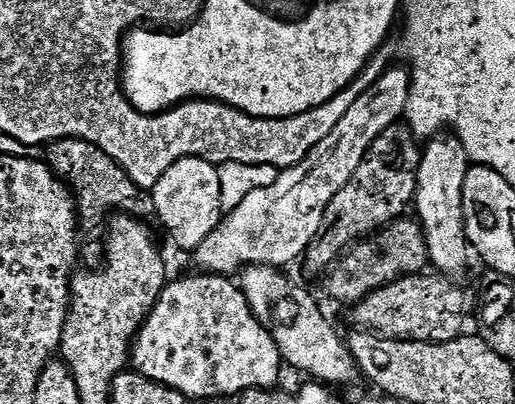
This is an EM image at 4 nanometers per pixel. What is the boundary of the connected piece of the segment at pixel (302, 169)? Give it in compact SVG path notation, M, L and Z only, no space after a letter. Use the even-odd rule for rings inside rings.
M388 69L345 112L337 128L301 160L301 164L280 169L269 188L249 192L245 200L230 211L214 232L193 251L200 271L235 276L248 266L287 268L290 262L304 257L314 238L324 229L323 217L329 204L361 168L361 160L385 128L396 125L406 115L411 91L411 71Z

